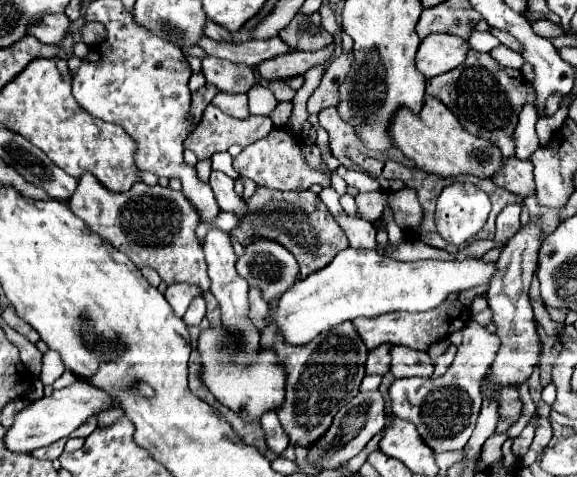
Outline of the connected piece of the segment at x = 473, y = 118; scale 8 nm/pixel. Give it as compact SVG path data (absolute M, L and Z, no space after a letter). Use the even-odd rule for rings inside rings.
M470 49L464 63L444 75L426 81L426 95L444 101L444 105L456 115L460 125L482 139L492 141L504 157L514 155L512 133L516 129L518 111L526 101L534 99L530 87L526 87L524 77L518 69L502 67L488 53Z

